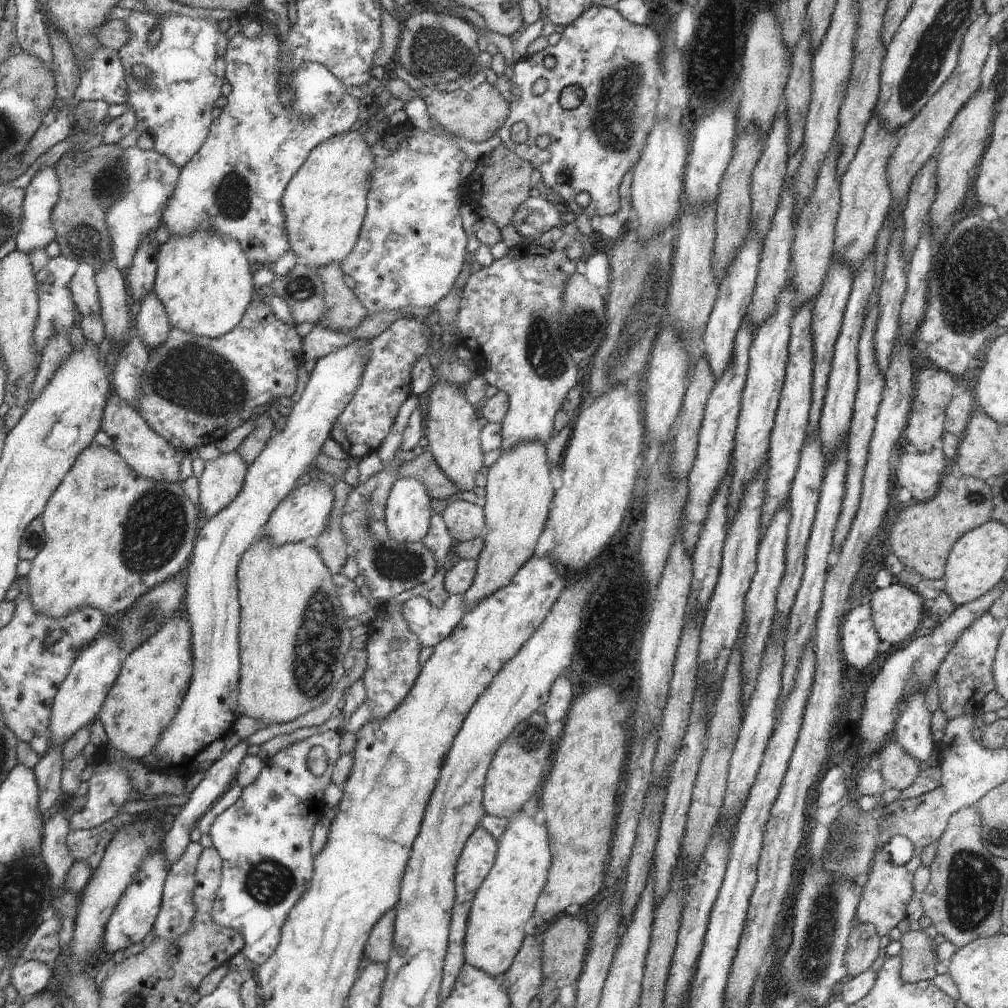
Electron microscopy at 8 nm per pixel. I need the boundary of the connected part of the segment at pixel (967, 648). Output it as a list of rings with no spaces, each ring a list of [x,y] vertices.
[[[985,612],[962,632],[942,661],[935,676],[938,686],[938,710],[942,711],[949,721],[962,715],[976,715],[982,712],[980,706],[982,698],[995,690],[993,660],[1002,634],[1003,629],[998,621],[990,612]]]

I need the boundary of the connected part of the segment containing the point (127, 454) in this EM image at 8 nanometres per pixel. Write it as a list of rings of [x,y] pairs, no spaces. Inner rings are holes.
[[[110,394],[103,410],[101,429],[110,437],[114,450],[128,463],[128,466],[141,477],[164,483],[182,482],[181,460],[187,455],[174,448],[165,438],[156,434],[141,417],[138,410],[125,403],[118,395]]]

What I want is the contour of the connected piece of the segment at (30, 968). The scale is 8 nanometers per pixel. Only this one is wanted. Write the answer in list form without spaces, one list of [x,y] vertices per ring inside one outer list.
[[[24,961],[12,968],[10,982],[16,992],[27,1000],[44,991],[53,976],[52,967],[40,961]]]

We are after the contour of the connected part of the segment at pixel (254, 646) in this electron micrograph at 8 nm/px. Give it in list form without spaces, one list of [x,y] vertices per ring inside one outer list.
[[[261,535],[252,546],[246,550],[240,559],[237,568],[237,585],[239,596],[239,657],[241,667],[239,670],[239,695],[237,701],[239,702],[238,712],[240,716],[250,717],[259,721],[265,728],[269,724],[288,724],[292,720],[296,720],[298,716],[306,714],[322,706],[332,692],[336,688],[336,684],[345,671],[343,667],[344,656],[351,650],[352,644],[352,630],[347,625],[347,618],[345,617],[342,605],[338,600],[338,595],[335,593],[335,584],[332,580],[332,574],[328,567],[324,564],[323,558],[318,554],[318,551],[311,545],[311,541],[304,541],[302,543],[290,543],[279,547],[275,547],[267,539],[266,536]]]

